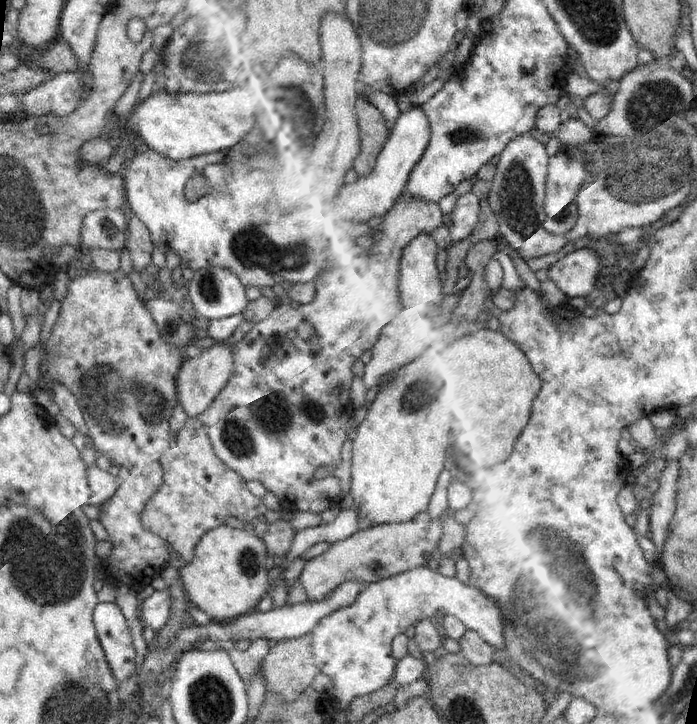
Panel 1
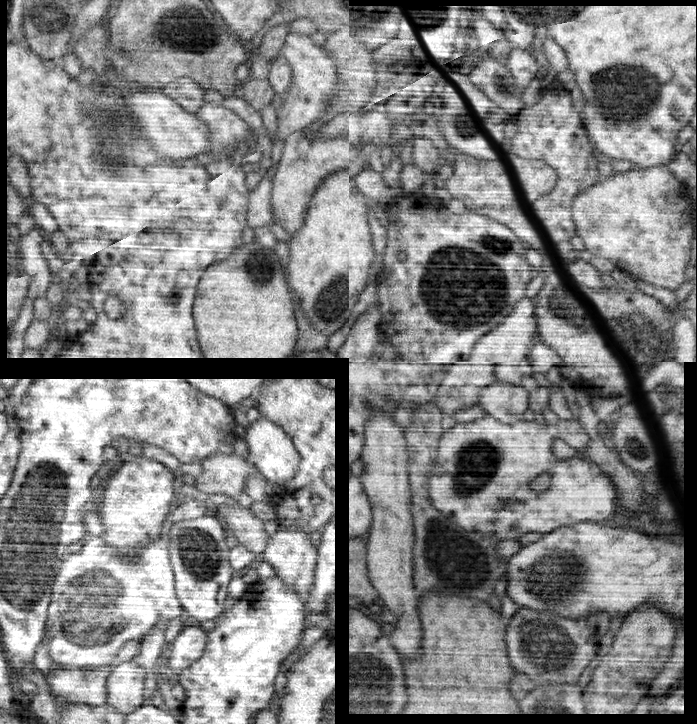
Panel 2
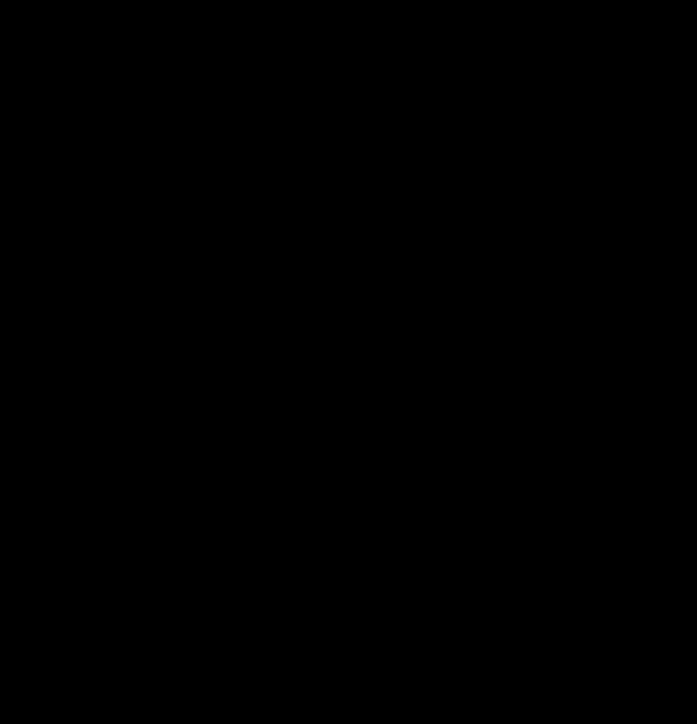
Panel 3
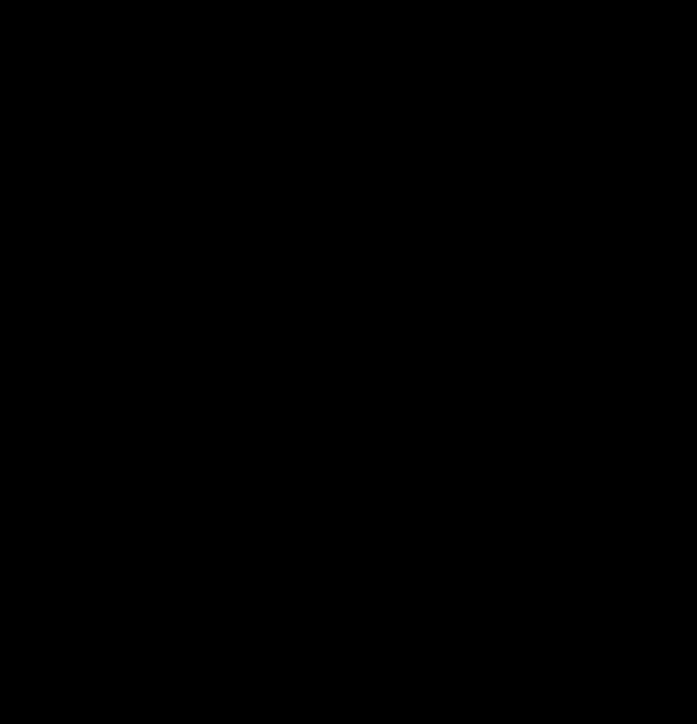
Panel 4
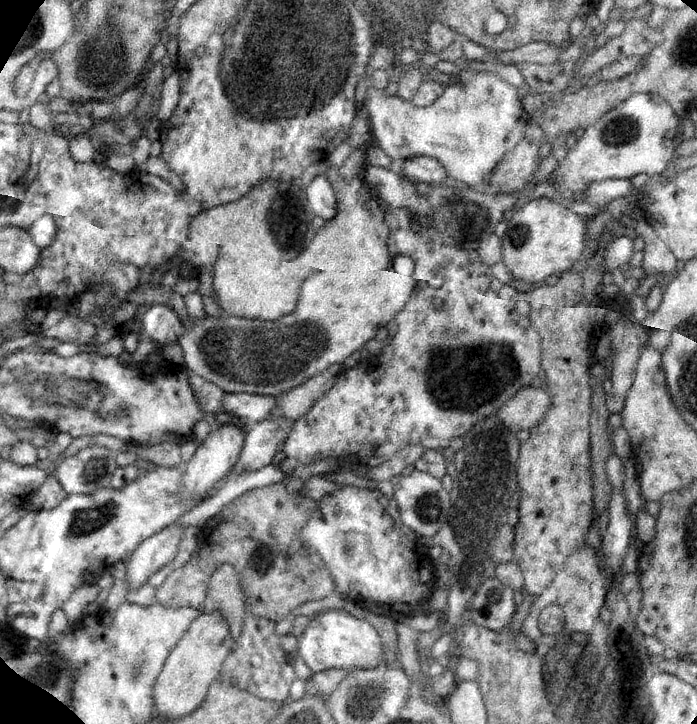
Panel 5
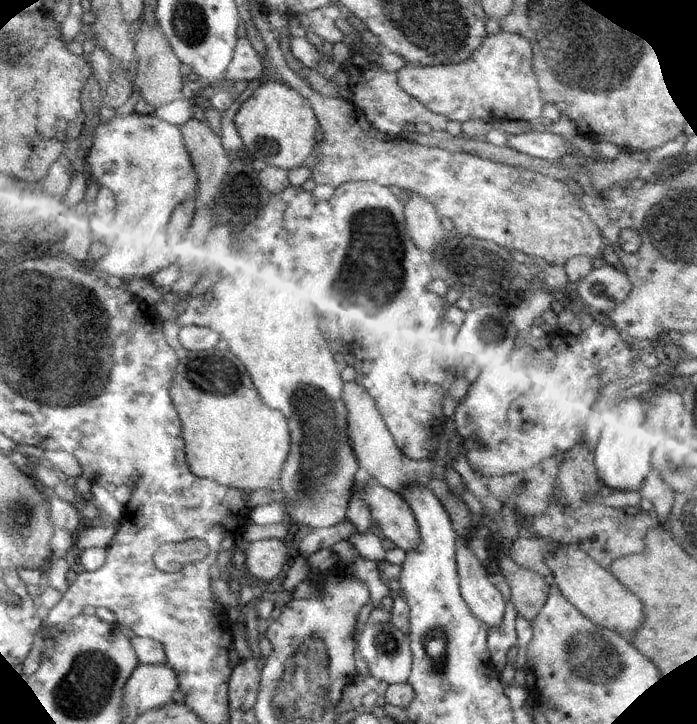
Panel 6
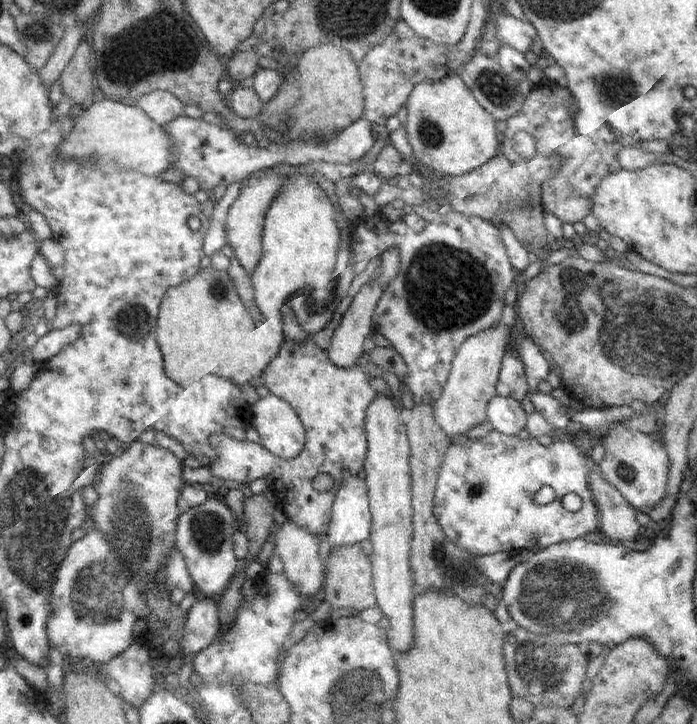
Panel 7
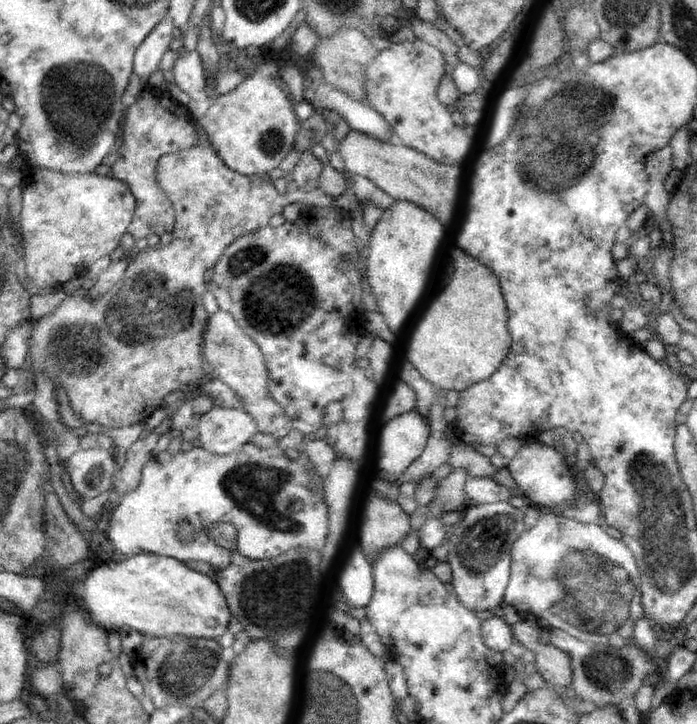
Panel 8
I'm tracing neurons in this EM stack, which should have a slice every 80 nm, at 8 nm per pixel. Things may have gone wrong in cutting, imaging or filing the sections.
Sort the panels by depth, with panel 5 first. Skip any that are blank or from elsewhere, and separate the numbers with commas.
5, 6, 1, 8, 2, 7

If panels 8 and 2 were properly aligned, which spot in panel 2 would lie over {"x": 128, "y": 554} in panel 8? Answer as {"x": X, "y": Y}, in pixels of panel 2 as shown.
{"x": 601, "y": 524}

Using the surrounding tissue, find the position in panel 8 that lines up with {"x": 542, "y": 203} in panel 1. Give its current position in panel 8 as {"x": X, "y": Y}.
{"x": 510, "y": 553}

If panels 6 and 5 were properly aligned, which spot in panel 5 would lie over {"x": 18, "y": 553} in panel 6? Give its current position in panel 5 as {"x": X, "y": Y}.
{"x": 70, "y": 74}

